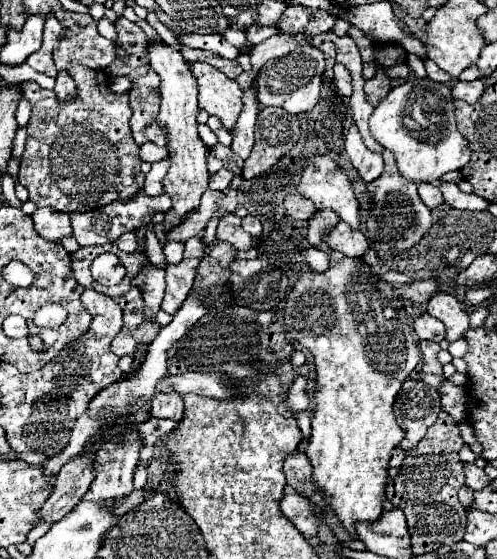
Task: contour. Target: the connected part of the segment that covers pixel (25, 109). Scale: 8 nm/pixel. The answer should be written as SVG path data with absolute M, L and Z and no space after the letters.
M21 98L19 106L17 106L17 126L23 128L29 122L29 116L31 116L31 106L27 104L25 98Z

